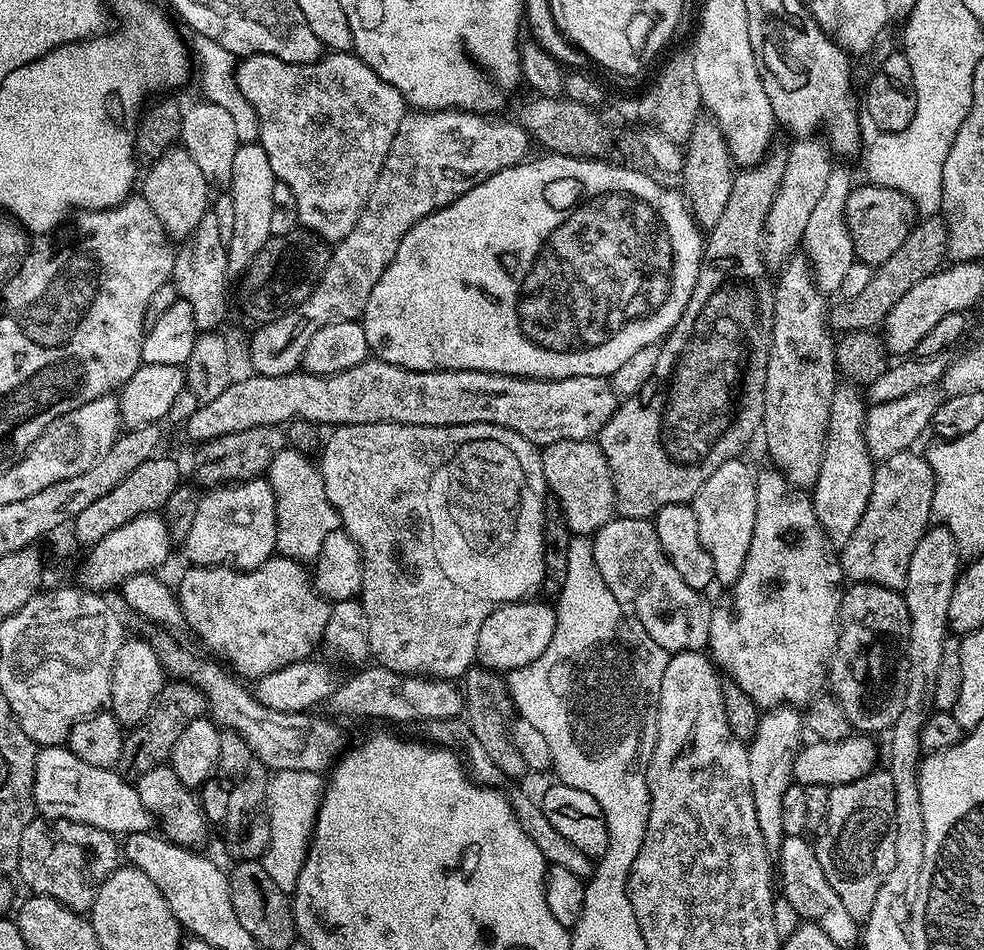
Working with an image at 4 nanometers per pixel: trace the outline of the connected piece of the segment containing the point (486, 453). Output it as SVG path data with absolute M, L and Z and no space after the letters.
M381 422L379 424L342 424L331 429L332 432L322 444L322 451L318 456L318 467L324 479L324 489L326 498L334 506L337 514L340 515L340 528L354 538L354 542L360 548L360 553L364 559L364 577L362 578L362 590L358 597L360 605L366 610L368 619L368 651L371 659L380 664L383 668L389 668L395 672L405 672L411 676L431 676L438 680L459 681L465 672L477 663L476 651L478 650L478 630L482 630L482 622L495 608L500 608L504 604L519 604L521 600L535 597L544 587L544 577L546 569L544 566L544 539L542 538L542 522L544 521L544 498L546 495L546 485L544 483L544 471L542 470L541 449L532 444L522 434L514 430L506 430L502 426L493 424L459 424L458 426L414 426L413 424L389 424Z

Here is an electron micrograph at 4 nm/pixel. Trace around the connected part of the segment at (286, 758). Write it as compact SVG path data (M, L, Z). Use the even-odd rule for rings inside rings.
M156 630L151 633L150 639L154 650L158 654L158 658L162 662L165 673L172 680L182 680L194 685L202 690L202 694L208 699L208 712L211 719L215 721L221 729L237 732L246 742L246 746L250 746L250 750L254 750L254 754L258 754L260 761L266 765L272 772L285 772L286 770L306 770L307 772L327 773L329 769L335 765L345 751L344 732L332 720L323 720L322 717L312 717L311 711L307 712L279 712L278 710L270 710L266 706L262 706L257 702L255 695L251 691L248 692L243 688L241 681L229 671L223 672L219 668L221 665L215 659L203 660L200 656L195 656L190 649L184 644L179 644L175 640L173 633L168 630Z

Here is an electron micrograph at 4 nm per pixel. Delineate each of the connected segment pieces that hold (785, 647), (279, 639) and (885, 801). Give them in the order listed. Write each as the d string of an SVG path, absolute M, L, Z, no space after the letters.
M767 466L756 477L756 513L754 514L754 538L750 538L750 554L746 554L746 566L742 566L742 574L736 583L731 585L732 601L725 608L713 607L710 618L710 638L707 651L717 669L731 683L737 684L762 710L779 708L784 705L804 706L809 703L825 687L829 671L832 666L832 655L836 653L836 643L840 637L838 625L840 622L840 598L842 595L842 573L837 553L828 543L828 535L822 530L818 518L814 514L811 495L799 487L789 484L788 479L775 467Z
M276 554L262 566L251 568L249 572L241 572L239 568L213 566L185 567L184 577L178 587L178 599L182 606L187 627L214 652L221 661L232 663L231 671L237 677L249 676L252 682L266 674L274 674L286 665L299 660L307 660L317 647L321 647L326 630L326 622L330 622L332 604L325 600L316 590L315 584L307 568L301 561L291 560Z
M874 770L869 776L828 788L828 819L814 847L818 866L826 874L826 882L834 886L834 894L842 898L842 906L854 922L863 926L874 910L874 898L886 882L886 874L894 870L894 838L896 837L896 807L891 771Z

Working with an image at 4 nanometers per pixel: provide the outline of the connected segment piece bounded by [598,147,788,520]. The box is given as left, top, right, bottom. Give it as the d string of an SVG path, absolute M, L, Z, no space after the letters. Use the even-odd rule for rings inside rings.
M783 147L774 148L751 168L733 175L730 198L704 241L704 256L700 259L694 294L690 294L682 318L678 318L660 344L654 374L650 374L640 391L627 397L606 426L602 426L598 443L610 466L616 511L621 516L646 520L655 517L662 506L695 500L706 478L710 478L718 466L739 457L740 451L751 442L752 435L761 431L776 293L770 269L764 262L762 242L766 214L770 214L770 206L774 206L774 194L782 182L788 157Z

